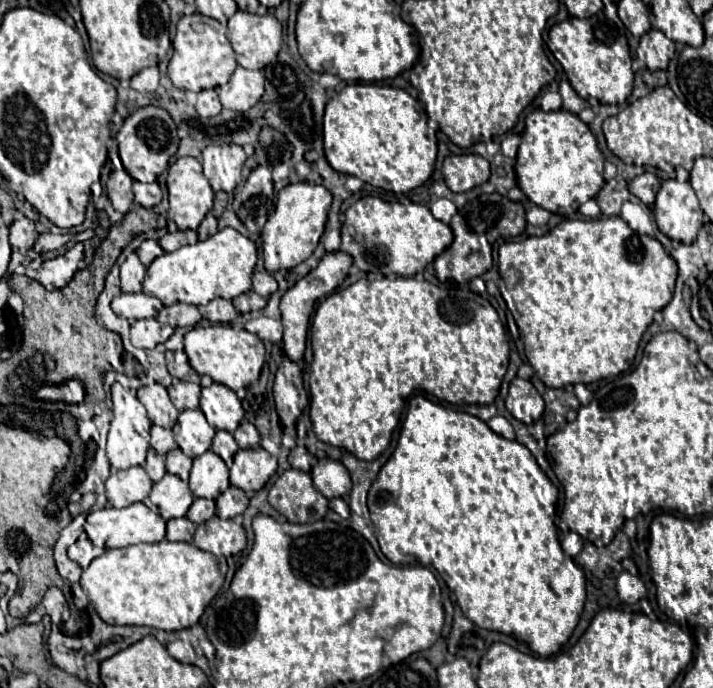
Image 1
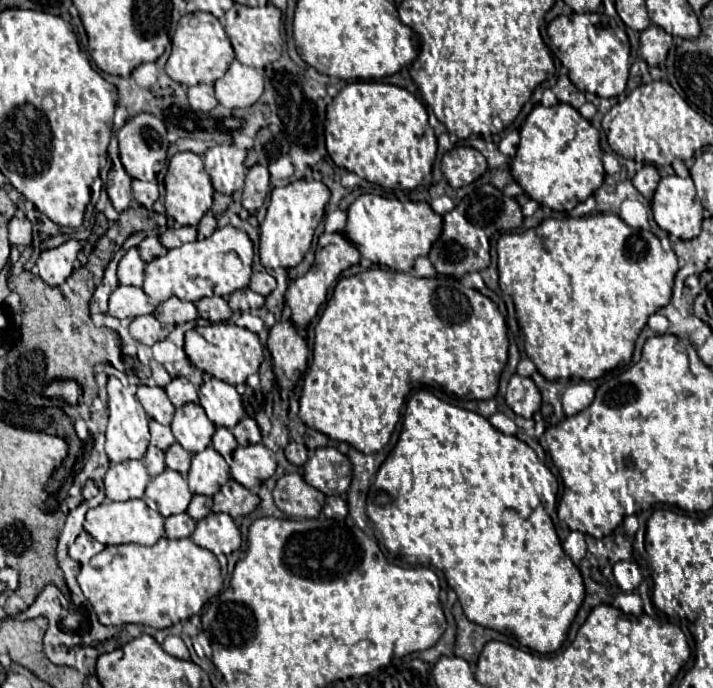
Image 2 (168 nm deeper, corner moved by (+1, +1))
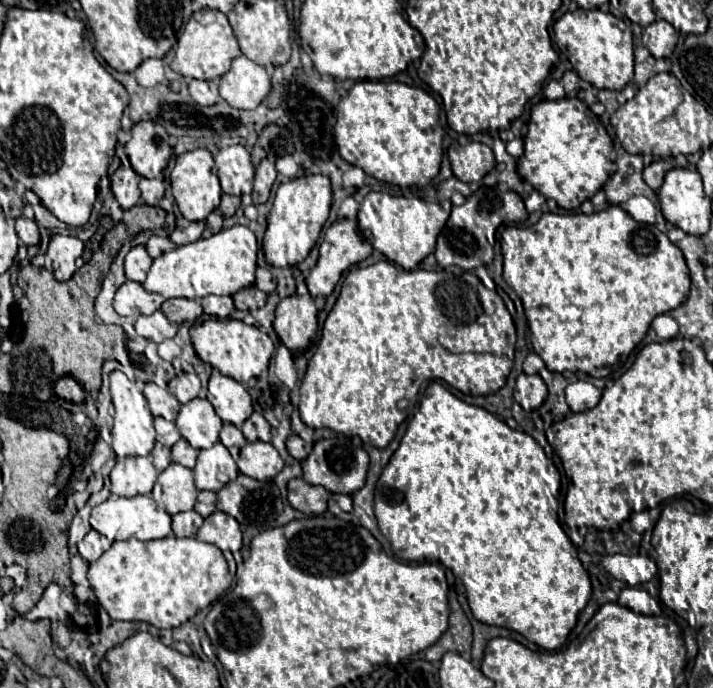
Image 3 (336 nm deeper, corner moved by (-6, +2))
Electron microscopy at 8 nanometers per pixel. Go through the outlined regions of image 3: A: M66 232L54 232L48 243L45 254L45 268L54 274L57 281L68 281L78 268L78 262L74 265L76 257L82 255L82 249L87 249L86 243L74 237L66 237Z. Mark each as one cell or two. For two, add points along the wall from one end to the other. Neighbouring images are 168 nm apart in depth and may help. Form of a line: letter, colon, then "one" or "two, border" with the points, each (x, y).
A: one

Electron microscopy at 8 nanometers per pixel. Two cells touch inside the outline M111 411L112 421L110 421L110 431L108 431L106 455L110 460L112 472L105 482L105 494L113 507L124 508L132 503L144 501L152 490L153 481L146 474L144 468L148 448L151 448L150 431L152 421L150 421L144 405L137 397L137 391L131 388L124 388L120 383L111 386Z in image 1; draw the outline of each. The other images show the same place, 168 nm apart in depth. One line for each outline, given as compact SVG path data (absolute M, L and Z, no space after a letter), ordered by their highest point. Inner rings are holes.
M120 383L111 386L111 411L112 421L110 421L110 431L108 431L106 455L110 460L112 470L123 470L134 466L145 466L148 448L151 448L150 431L152 421L150 421L144 405L137 397L137 391L131 388L124 388Z
M134 466L123 470L112 470L105 485L108 501L113 507L124 508L147 499L153 481L143 466Z

